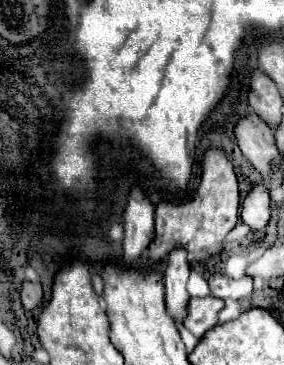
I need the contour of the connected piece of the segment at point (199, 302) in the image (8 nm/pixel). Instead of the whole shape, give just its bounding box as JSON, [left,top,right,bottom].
[183,296,223,338]

